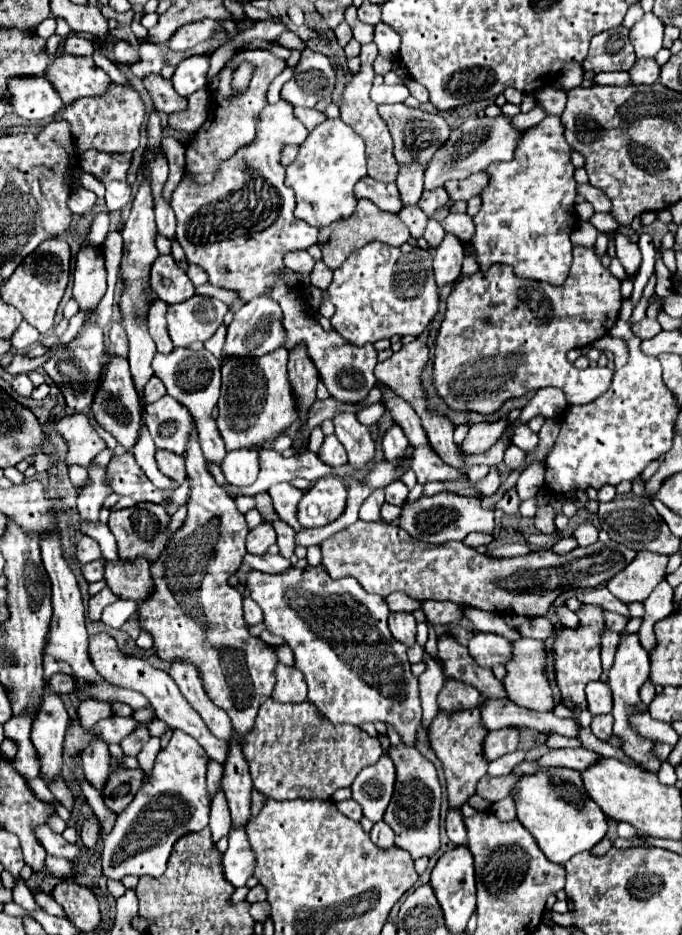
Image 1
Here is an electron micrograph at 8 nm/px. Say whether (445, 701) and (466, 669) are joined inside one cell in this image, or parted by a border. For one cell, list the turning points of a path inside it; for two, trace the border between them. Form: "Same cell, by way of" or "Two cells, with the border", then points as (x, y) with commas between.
Two cells, with the border (445, 678), (455, 678), (455, 680), (458, 680), (459, 682), (464, 682), (468, 685), (472, 685), (472, 687), (475, 687), (481, 693), (482, 698)

